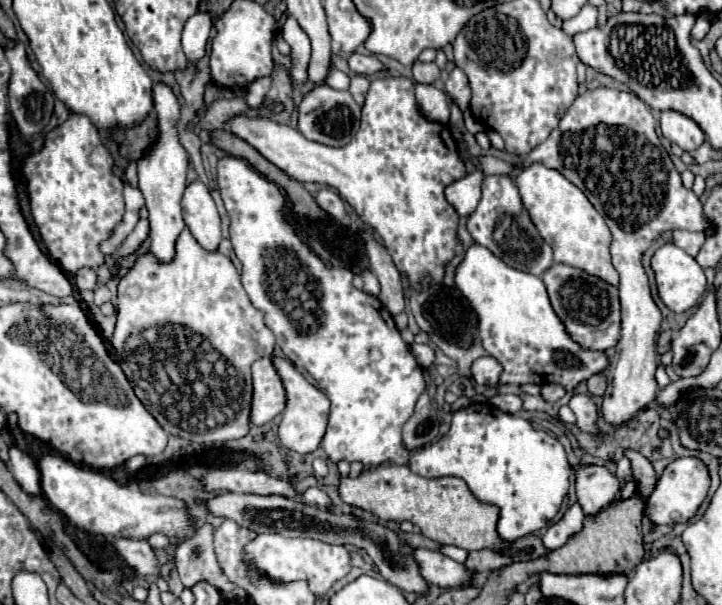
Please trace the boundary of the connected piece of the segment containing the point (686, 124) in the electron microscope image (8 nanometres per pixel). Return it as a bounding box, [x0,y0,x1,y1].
[660,111,706,151]

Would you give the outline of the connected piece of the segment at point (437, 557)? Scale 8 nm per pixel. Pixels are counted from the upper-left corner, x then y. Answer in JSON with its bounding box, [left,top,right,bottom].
[412,547,470,587]

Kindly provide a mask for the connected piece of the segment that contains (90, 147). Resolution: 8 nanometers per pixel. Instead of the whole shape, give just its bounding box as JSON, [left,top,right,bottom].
[22,113,124,275]

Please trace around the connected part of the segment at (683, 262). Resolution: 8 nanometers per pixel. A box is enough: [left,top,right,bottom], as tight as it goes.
[650,243,706,313]

